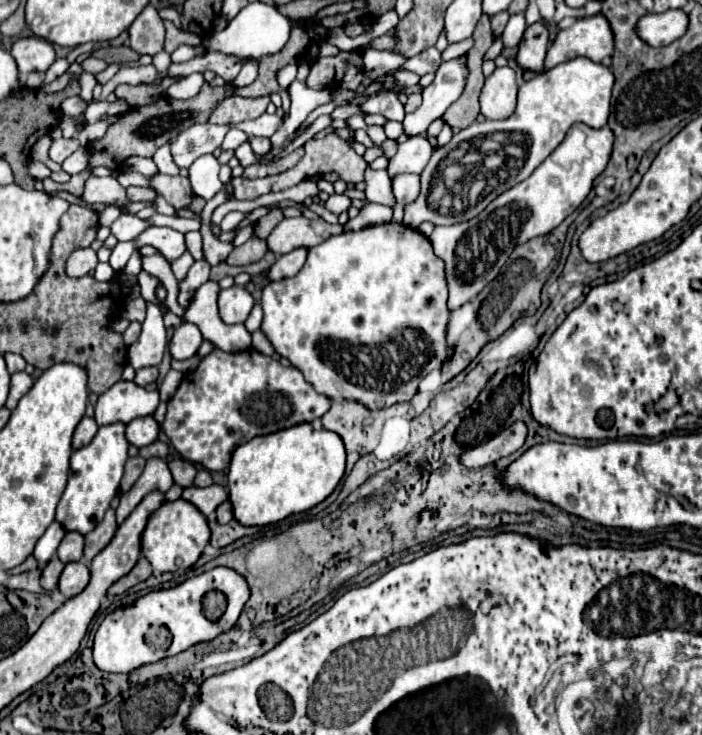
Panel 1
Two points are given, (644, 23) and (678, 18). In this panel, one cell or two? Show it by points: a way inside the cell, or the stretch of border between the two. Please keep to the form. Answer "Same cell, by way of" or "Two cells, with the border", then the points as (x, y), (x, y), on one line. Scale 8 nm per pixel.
Same cell, by way of (661, 23)

